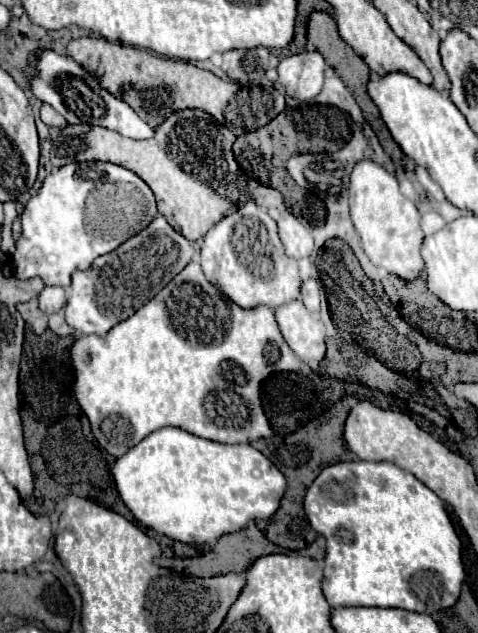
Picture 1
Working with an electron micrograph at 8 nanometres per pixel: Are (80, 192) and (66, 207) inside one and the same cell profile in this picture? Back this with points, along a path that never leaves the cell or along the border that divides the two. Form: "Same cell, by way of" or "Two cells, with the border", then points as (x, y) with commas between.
Same cell, by way of (73, 200)

